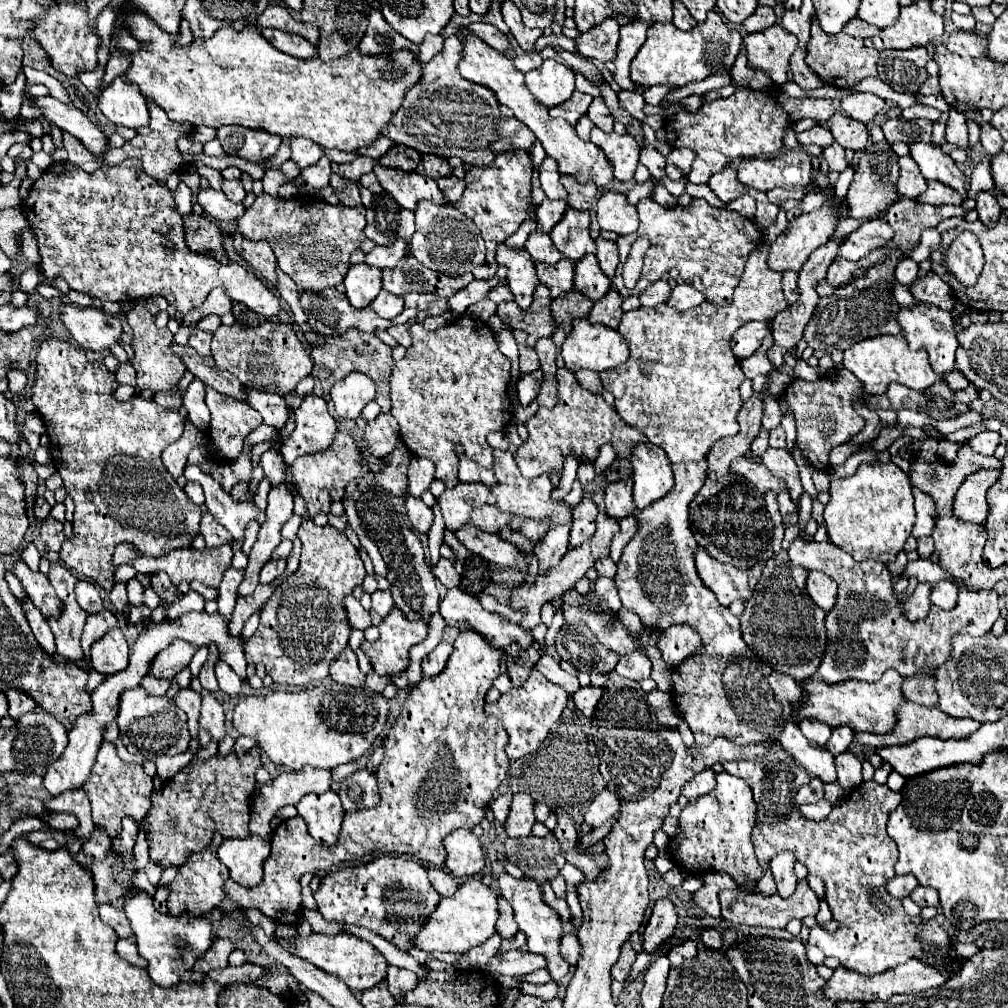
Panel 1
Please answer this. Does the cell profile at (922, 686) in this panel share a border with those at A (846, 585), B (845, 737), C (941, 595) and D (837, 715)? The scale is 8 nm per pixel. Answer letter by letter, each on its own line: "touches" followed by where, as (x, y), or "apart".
A: touches (913, 674)
B: apart
C: apart
D: touches (901, 690)

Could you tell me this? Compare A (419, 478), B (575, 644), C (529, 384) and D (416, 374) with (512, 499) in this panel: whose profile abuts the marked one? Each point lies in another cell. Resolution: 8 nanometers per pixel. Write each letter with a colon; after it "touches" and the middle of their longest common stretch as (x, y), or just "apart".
A: apart
B: apart
C: apart
D: touches (492, 458)

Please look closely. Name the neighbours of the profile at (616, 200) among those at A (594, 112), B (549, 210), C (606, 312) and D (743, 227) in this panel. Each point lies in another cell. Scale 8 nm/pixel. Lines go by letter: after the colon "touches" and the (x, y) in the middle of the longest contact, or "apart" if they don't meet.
A: apart
B: apart
C: apart
D: touches (638, 223)

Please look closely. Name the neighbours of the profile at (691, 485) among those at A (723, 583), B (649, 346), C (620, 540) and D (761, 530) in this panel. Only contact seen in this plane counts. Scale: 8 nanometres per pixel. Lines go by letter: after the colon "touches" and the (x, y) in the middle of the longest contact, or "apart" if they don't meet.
A: touches (704, 583)
B: touches (688, 461)
C: touches (630, 539)
D: touches (693, 500)

